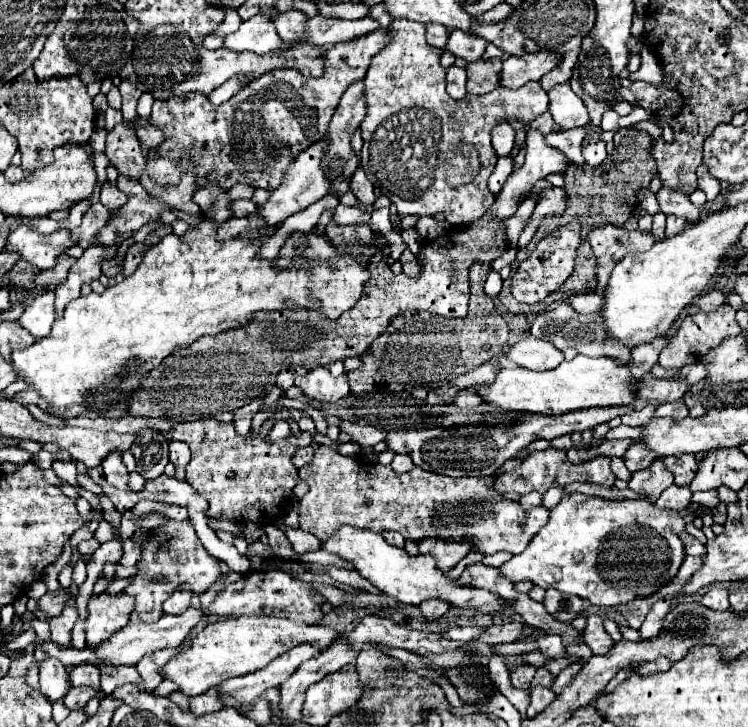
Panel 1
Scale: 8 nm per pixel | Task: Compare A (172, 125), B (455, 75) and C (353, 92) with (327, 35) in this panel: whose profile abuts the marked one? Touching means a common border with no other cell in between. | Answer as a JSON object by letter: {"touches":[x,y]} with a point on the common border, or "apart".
{"A":{"touches":[353,39]},"B":"apart","C":"apart"}

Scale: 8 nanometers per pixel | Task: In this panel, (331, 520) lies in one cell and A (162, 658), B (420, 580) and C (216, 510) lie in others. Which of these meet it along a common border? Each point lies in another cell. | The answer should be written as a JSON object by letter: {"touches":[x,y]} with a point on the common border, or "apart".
{"A":"apart","B":{"touches":[352,527]},"C":{"touches":[298,476]}}

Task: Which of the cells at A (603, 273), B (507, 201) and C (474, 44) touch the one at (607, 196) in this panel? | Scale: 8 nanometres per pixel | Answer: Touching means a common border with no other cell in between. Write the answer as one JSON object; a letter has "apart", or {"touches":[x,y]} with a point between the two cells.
{"A":{"touches":[606,223]},"B":{"touches":[564,168]},"C":"apart"}

